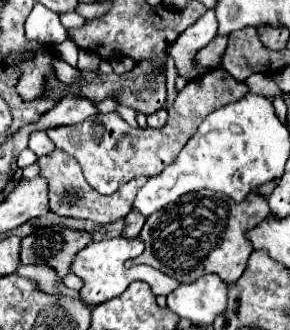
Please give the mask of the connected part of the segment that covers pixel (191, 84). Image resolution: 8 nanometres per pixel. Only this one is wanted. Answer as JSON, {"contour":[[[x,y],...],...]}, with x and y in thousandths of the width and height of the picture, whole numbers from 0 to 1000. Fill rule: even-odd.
{"contour":[[[738,209],[648,245],[641,264],[614,276],[600,318],[579,336],[579,373],[559,391],[448,385],[407,342],[366,342],[359,355],[345,355],[345,367],[283,367],[241,385],[228,379],[172,391],[166,415],[179,421],[193,452],[221,452],[283,500],[297,548],[338,585],[372,591],[393,585],[414,561],[441,555],[455,536],[476,530],[531,536],[559,524],[586,494],[600,494],[600,482],[648,433],[648,421],[676,403],[683,379],[710,361],[710,348],[724,348],[752,324],[834,300],[848,282],[855,282],[848,252],[786,233],[772,209]]]}

